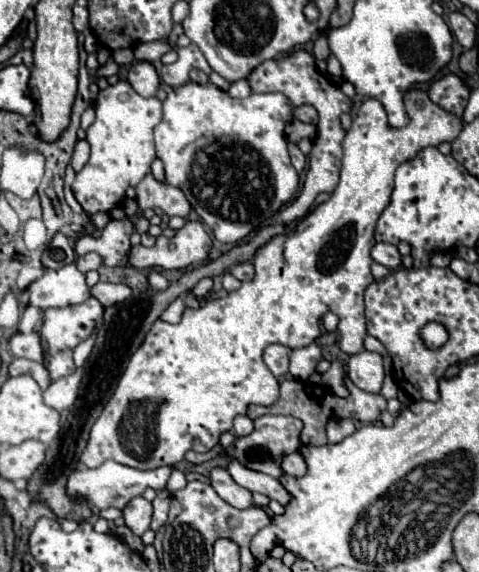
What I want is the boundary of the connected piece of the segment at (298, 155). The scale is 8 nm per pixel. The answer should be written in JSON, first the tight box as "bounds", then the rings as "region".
{"bounds":[289,144,305,174],"region":[[[289,144],[289,154],[291,154],[291,162],[293,162],[295,170],[301,174],[305,170],[305,156],[303,156],[303,152],[297,148],[297,144]]]}

